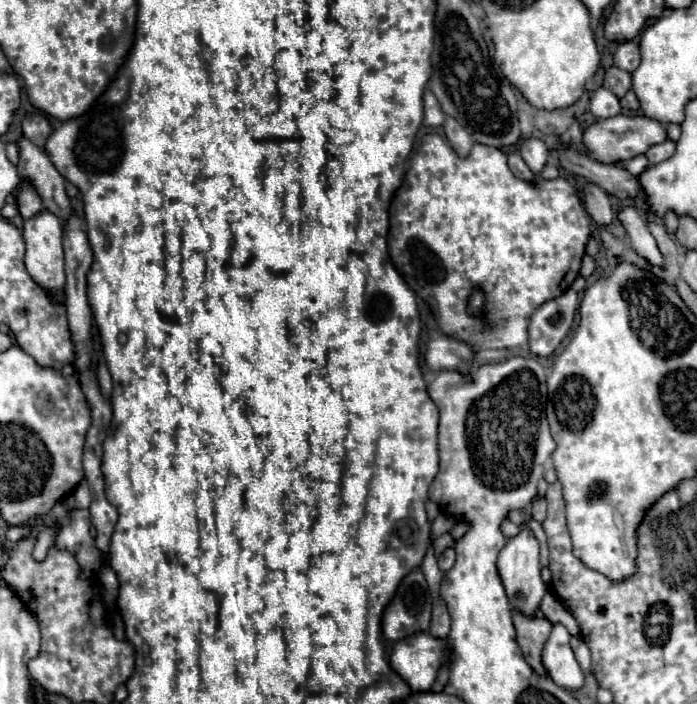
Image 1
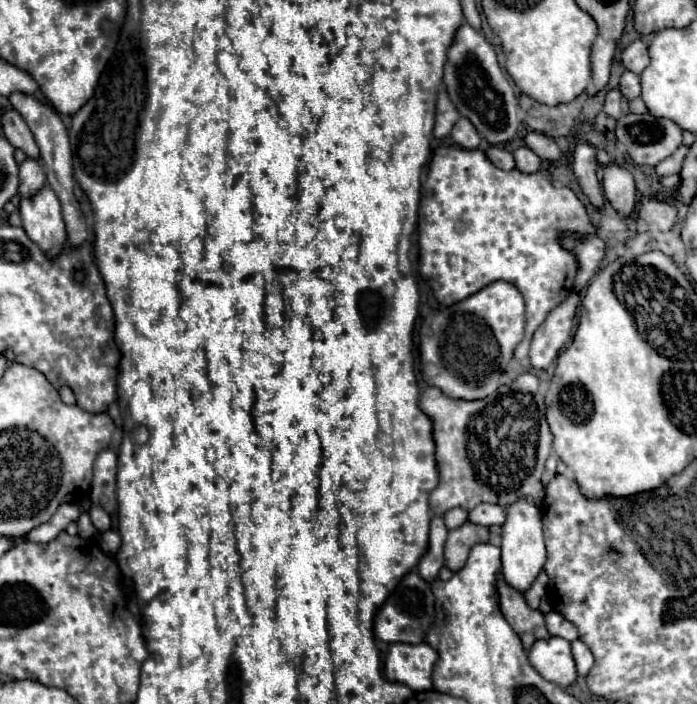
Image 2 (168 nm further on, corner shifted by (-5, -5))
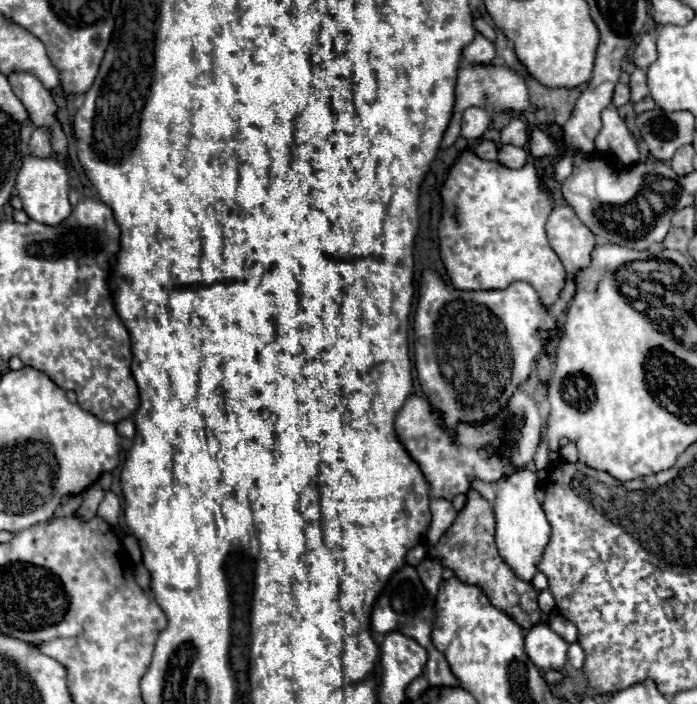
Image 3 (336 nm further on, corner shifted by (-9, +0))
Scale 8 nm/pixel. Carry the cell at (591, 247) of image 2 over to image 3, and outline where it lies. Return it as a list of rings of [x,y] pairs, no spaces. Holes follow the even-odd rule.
[[[556,206],[546,222],[546,234],[552,250],[564,264],[566,278],[574,280],[580,268],[590,264],[590,252],[596,246],[596,236],[578,220],[570,206]]]

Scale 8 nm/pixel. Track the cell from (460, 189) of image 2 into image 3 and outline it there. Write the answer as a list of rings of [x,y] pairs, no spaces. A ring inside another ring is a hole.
[[[464,150],[446,176],[442,202],[440,254],[454,288],[502,290],[516,280],[524,280],[538,292],[544,306],[558,298],[566,272],[546,242],[544,224],[552,212],[552,202],[532,162],[510,170],[498,162],[480,160],[472,150]]]

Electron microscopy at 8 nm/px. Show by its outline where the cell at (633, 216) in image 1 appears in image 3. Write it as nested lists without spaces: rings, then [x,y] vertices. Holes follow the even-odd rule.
[[[608,106],[602,112],[602,130],[596,136],[596,150],[602,156],[614,160],[618,168],[638,162],[636,140],[614,106]]]

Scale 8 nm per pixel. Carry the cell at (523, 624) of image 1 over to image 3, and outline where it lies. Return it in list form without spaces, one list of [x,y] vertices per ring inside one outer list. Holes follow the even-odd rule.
[[[470,488],[466,492],[466,506],[458,512],[458,518],[454,520],[454,524],[450,526],[450,530],[446,530],[438,544],[428,546],[426,556],[440,560],[444,568],[454,570],[456,578],[464,584],[472,584],[484,590],[484,594],[488,596],[488,600],[504,610],[506,614],[510,614],[522,628],[532,628],[534,624],[540,622],[542,614],[538,608],[538,592],[534,590],[534,586],[530,582],[520,580],[512,568],[500,558],[496,544],[494,544],[494,510],[492,504],[482,498],[474,488]]]

